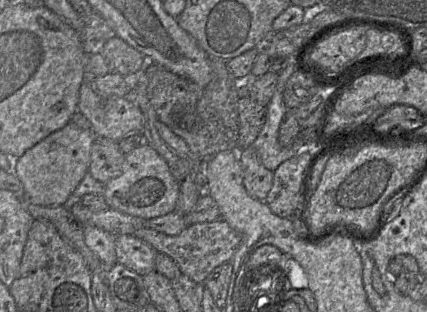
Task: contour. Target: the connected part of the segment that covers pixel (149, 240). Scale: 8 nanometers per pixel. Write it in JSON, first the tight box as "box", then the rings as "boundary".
{"box":[134,219,241,284],"boundary":[[[223,219],[187,226],[180,234],[169,236],[144,226],[134,236],[142,239],[158,253],[171,257],[178,265],[181,273],[198,284],[203,284],[207,276],[218,266],[231,262],[241,244],[239,232]]]}

